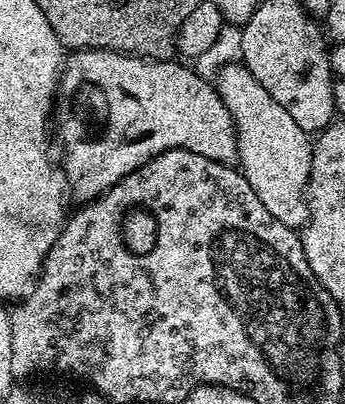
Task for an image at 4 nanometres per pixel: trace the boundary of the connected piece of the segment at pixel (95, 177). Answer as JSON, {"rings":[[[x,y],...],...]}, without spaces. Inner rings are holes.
{"rings":[[[78,49],[70,52],[66,56],[65,64],[61,71],[59,82],[59,92],[55,98],[55,133],[61,136],[61,141],[65,144],[65,161],[63,168],[67,189],[70,194],[78,197],[78,202],[88,203],[109,192],[115,183],[119,183],[131,171],[135,171],[141,165],[145,165],[152,157],[158,157],[161,153],[166,153],[172,149],[186,149],[195,151],[195,155],[203,155],[212,161],[218,161],[224,165],[233,165],[237,161],[237,128],[231,119],[231,111],[227,111],[227,103],[215,88],[212,80],[200,77],[196,68],[189,69],[177,59],[166,59],[155,61],[151,57],[134,57],[131,53],[116,53],[110,49]]]}

